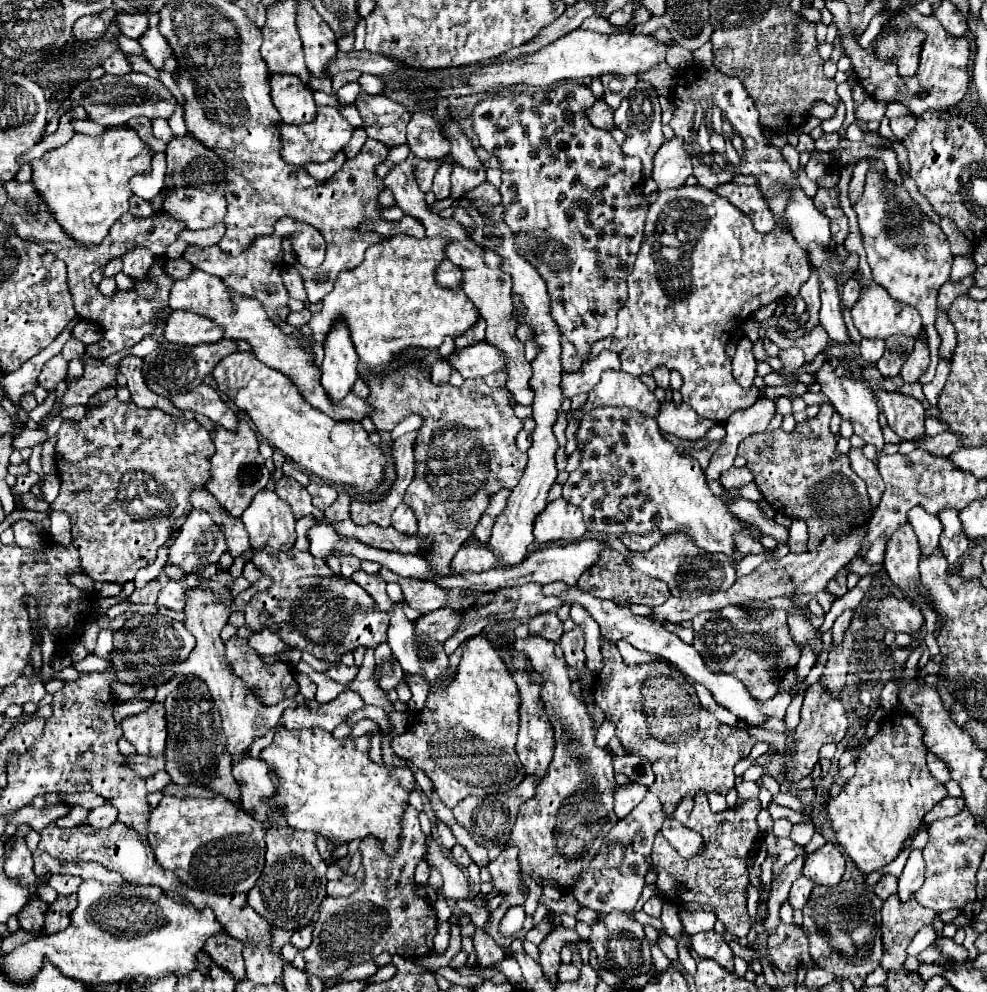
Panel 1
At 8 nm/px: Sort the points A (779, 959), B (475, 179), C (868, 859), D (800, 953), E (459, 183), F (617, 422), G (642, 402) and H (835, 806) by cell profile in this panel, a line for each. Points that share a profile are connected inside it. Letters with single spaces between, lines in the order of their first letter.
A D
B E
C H
F
G

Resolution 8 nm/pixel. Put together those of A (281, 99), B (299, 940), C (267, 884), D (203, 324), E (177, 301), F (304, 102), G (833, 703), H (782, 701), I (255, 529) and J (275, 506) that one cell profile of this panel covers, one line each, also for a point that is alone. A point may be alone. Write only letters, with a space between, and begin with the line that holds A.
A F
B
C
D
E
G
H
I J

